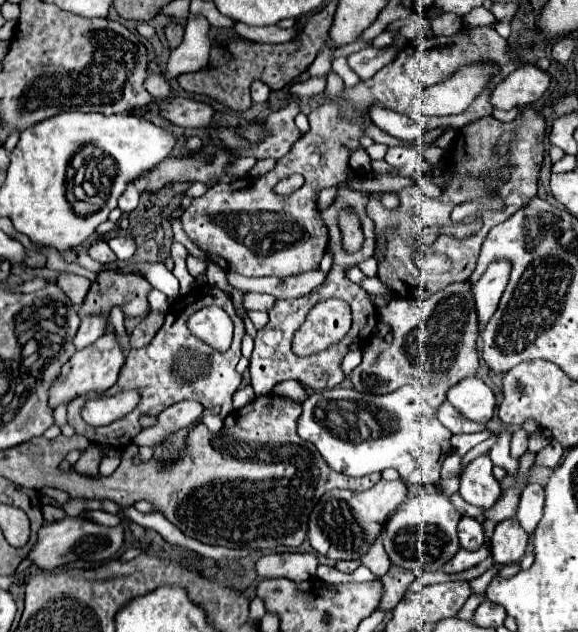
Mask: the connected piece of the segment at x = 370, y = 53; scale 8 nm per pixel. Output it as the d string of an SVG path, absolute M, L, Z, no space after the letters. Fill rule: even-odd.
M365 48L361 52L349 54L347 62L349 62L349 68L361 76L361 80L367 80L375 72L379 72L385 64L389 64L395 58L395 54L397 52L391 48L381 48L381 50Z

